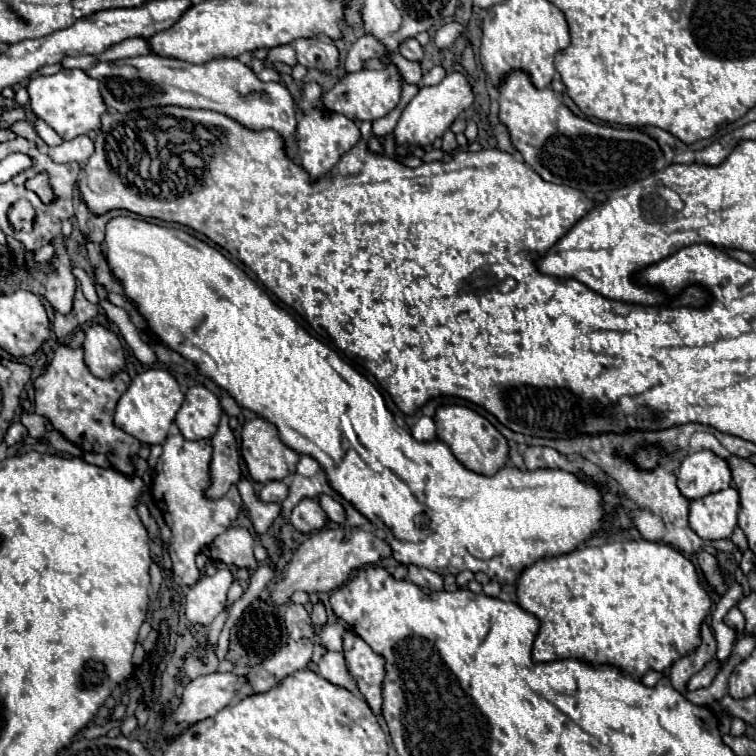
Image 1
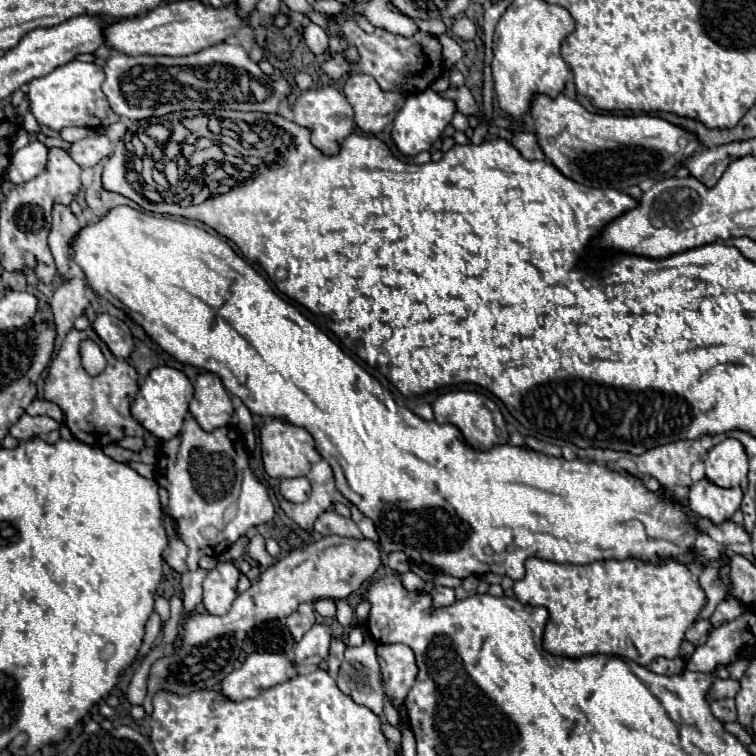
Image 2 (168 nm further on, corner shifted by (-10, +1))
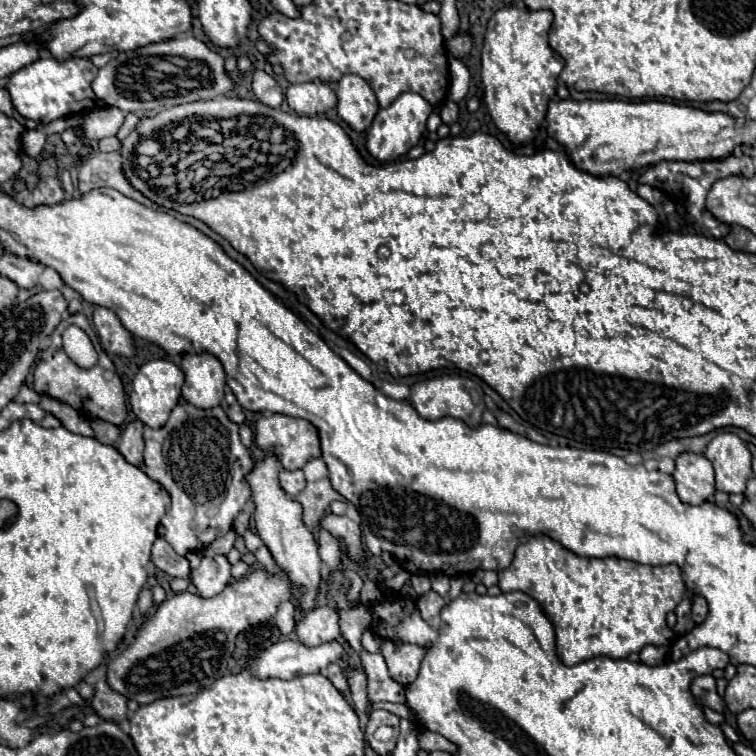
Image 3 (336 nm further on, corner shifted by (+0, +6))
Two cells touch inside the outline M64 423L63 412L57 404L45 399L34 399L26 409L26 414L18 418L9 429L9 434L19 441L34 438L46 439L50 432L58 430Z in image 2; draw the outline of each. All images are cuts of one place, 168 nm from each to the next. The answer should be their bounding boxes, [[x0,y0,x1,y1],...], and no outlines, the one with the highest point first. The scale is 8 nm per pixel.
[[26,399,64,423],[9,413,61,442]]

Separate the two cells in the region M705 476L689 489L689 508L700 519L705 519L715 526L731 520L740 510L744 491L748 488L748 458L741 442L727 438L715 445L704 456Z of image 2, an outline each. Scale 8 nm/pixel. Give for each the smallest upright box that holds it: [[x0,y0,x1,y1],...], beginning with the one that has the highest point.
[[704,438,748,488],[688,477,745,526]]

